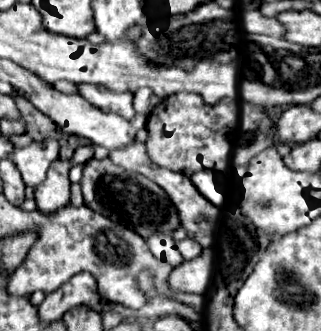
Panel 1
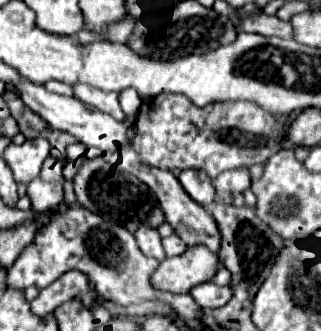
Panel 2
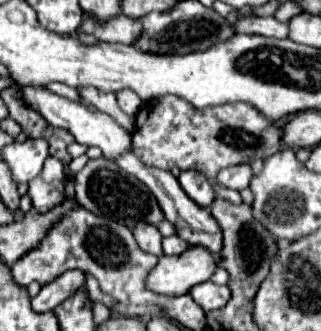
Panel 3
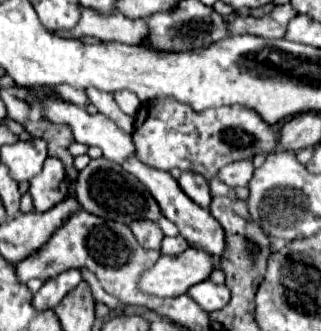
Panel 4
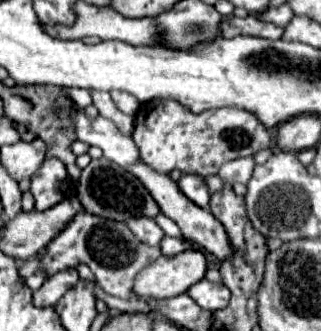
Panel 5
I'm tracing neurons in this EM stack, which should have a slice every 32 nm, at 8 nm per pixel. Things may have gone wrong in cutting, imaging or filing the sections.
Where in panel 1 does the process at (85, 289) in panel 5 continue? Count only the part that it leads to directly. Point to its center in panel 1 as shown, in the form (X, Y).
(84, 326)

